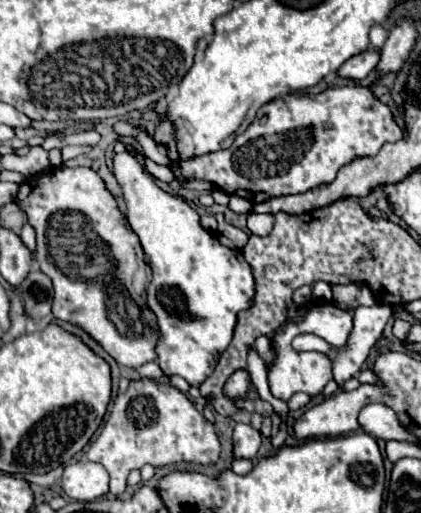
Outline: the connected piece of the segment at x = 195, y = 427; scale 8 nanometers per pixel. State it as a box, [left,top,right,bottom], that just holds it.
[85,379,221,497]

